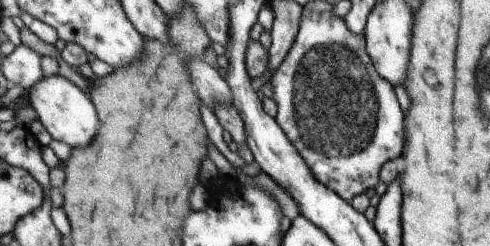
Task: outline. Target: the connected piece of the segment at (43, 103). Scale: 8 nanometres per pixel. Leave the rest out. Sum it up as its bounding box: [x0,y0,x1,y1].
[28,75,100,147]

